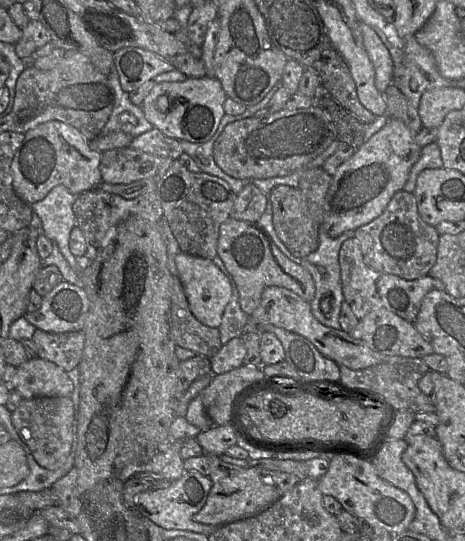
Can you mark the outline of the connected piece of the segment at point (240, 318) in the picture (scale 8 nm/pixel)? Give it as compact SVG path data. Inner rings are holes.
M218 256L214 257L214 264L228 277L232 287L232 297L225 307L222 322L218 327L221 343L224 345L235 337L244 333L244 327L248 323L249 315L243 312L239 304L239 292L232 276L227 271L223 261Z

